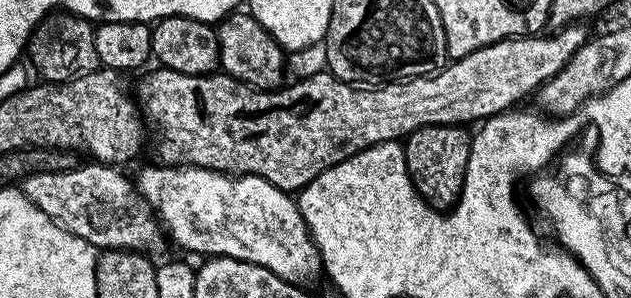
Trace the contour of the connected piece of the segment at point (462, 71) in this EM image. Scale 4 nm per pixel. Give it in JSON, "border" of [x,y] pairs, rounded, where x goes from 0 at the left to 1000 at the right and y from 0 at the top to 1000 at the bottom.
{"border":[[[921,77],[897,84],[895,94],[872,107],[872,124],[865,117],[834,117],[830,124],[805,124],[796,138],[778,144],[772,158],[759,158],[759,171],[746,171],[746,185],[734,185],[732,191],[713,201],[705,228],[694,232],[691,245],[681,245],[678,258],[650,258],[640,272],[626,272],[621,279],[604,279],[596,292],[574,292],[566,279],[540,272],[528,255],[520,238],[510,245],[496,245],[491,258],[483,258],[479,272],[471,272],[466,285],[453,282],[450,292],[437,305],[415,305],[401,295],[399,285],[388,282],[387,272],[374,272],[355,238],[339,238],[323,258],[311,258],[309,252],[290,252],[284,238],[271,238],[260,225],[242,225],[235,235],[236,248],[225,265],[217,285],[217,312],[214,299],[214,336],[228,389],[233,396],[235,416],[249,430],[249,527],[247,537],[258,554],[311,554],[314,567],[339,567],[344,581],[361,581],[365,587],[404,587],[423,601],[423,614],[429,614],[436,628],[453,641],[475,641],[498,607],[512,574],[518,574],[525,560],[531,560],[537,547],[544,547],[550,534],[556,534],[564,513],[574,513],[578,500],[586,500],[590,487],[599,487],[609,473],[635,473],[656,446],[661,433],[669,433],[678,419],[727,419],[732,426],[742,423],[742,406],[756,406],[754,413],[767,409],[777,393],[783,393],[788,379],[799,379],[818,356],[830,326],[843,329],[851,302],[859,285],[868,279],[880,252],[886,252],[886,238],[892,238],[892,225],[899,225],[899,211],[905,198],[905,185],[911,185],[911,171],[918,171],[918,158],[924,158],[930,134],[929,87]]]}

